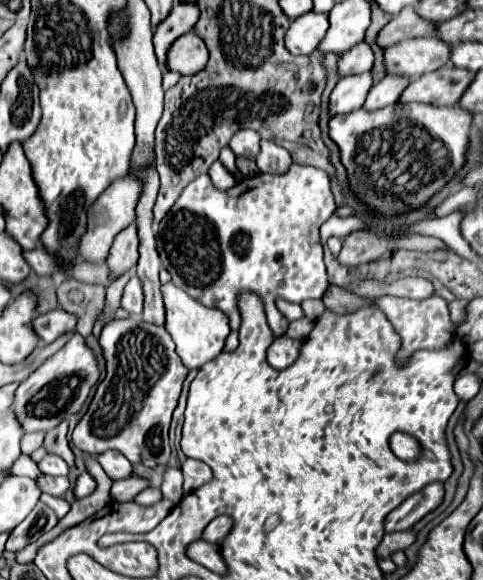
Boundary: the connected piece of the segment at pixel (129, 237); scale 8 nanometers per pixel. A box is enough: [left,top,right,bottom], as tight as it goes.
[106,224,138,280]

